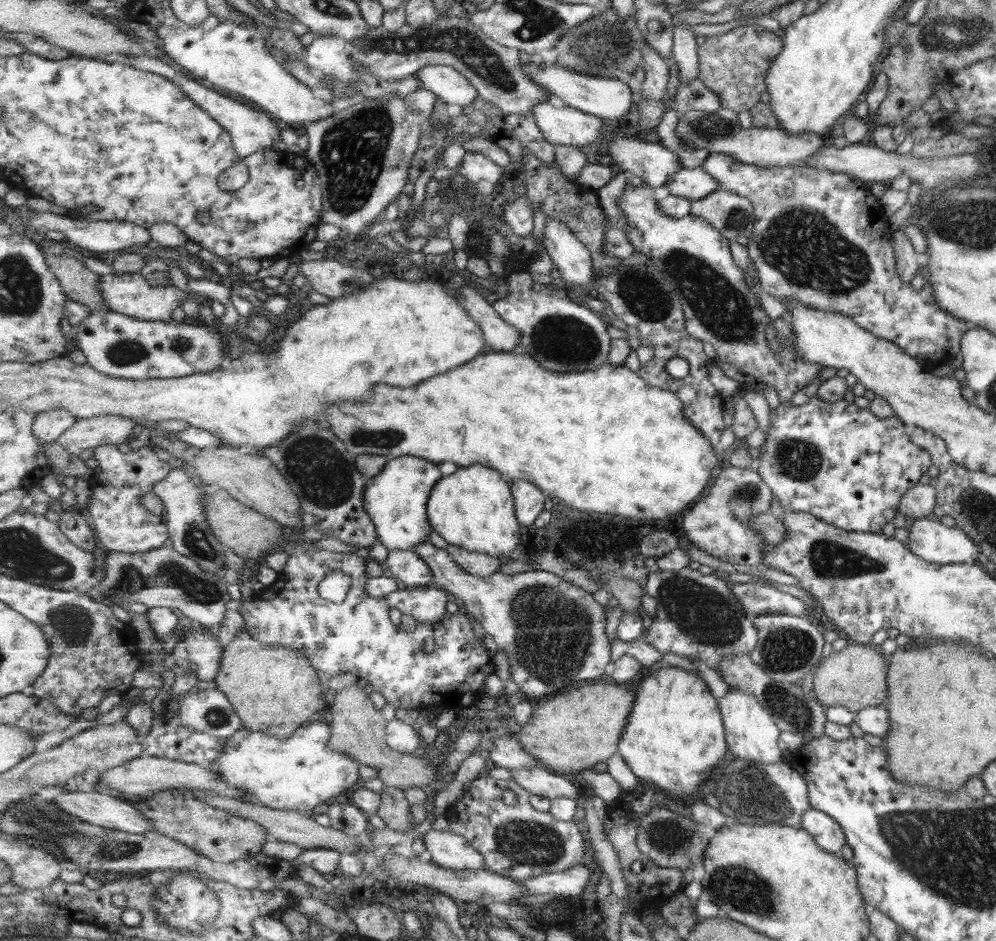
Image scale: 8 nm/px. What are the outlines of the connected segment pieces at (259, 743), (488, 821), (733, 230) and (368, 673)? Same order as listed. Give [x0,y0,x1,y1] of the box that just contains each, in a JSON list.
[[213,717,361,810],[445,775,591,881],[691,188,756,239],[237,532,495,710]]

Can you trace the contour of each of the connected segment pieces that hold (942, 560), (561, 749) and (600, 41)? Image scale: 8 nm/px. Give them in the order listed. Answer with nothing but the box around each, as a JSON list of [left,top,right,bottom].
[[905,519,980,564],[515,681,637,777],[553,8,649,81]]

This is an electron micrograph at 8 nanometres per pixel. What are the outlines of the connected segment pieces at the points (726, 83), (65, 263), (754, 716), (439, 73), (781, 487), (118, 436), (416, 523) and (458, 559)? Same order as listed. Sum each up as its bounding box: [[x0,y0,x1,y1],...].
[[699,24,782,113],[45,253,109,312],[718,686,787,764],[415,66,481,108],[755,395,931,535],[59,415,142,454],[366,455,443,551],[446,543,501,577]]

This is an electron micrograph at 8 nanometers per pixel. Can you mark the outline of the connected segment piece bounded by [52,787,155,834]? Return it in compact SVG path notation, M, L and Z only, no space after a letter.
M87 787L81 789L73 788L73 791L62 792L52 799L52 802L55 802L65 812L69 812L71 816L77 816L79 820L85 820L89 824L97 824L101 827L122 830L133 834L149 833L155 828L155 824L138 807L133 808L131 804L125 804L118 797L103 794Z

